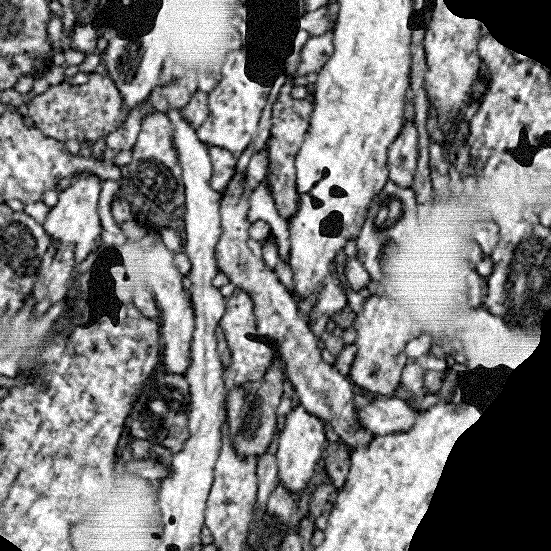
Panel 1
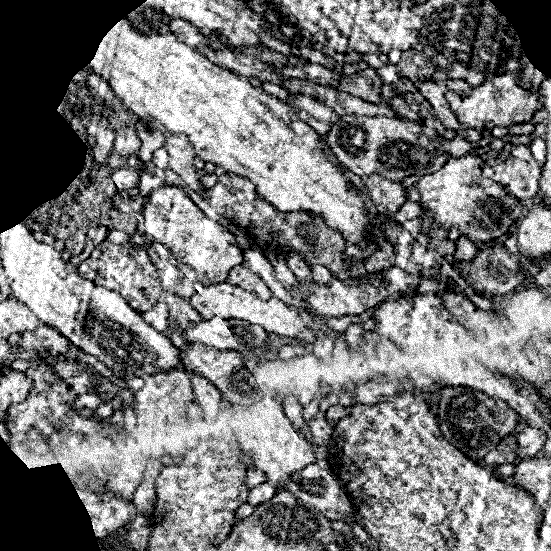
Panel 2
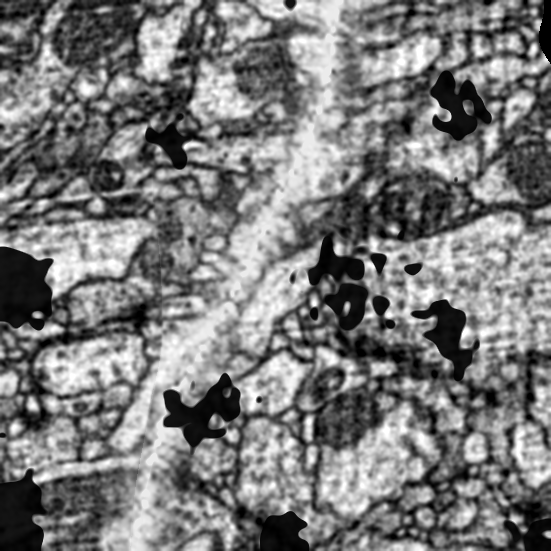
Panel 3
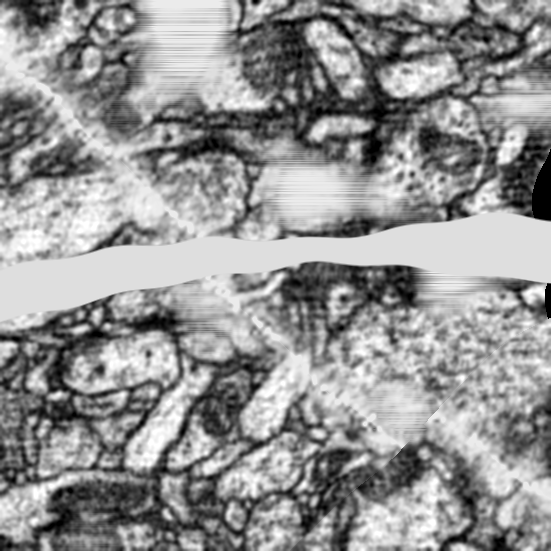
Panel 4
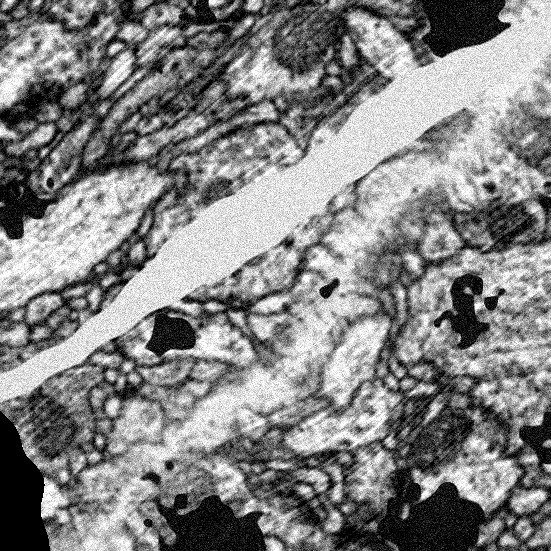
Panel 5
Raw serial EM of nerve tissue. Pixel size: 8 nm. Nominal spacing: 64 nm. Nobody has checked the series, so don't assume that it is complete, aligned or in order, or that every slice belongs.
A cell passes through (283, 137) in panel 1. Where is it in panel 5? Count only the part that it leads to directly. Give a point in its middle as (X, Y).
(230, 185)

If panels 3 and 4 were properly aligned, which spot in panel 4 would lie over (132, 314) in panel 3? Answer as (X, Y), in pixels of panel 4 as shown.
(165, 313)

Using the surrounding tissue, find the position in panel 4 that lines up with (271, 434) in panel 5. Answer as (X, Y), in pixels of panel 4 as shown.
(185, 493)

